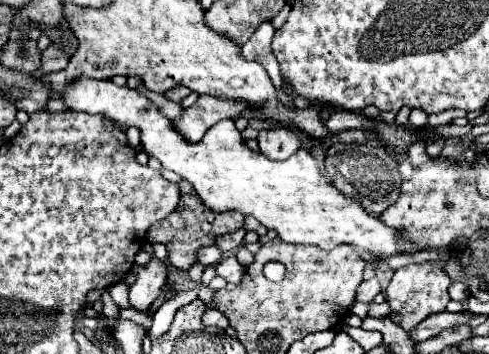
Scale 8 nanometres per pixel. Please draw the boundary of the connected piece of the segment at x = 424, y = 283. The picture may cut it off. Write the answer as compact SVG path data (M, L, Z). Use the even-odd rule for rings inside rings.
M427 261L421 265L413 263L413 265L397 269L389 287L387 287L387 303L391 307L391 313L387 317L393 323L397 323L399 327L411 331L425 317L445 309L445 301L449 301L449 293L447 293L449 285L451 285L451 279L445 273L443 263L439 263L439 261Z

